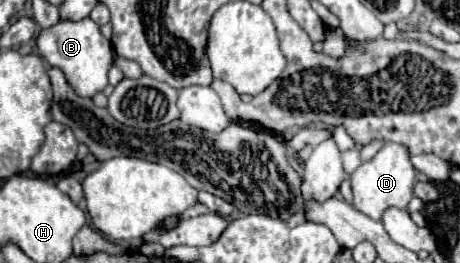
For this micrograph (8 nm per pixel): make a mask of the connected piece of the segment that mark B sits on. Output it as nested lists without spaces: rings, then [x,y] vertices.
[[[89,17],[77,23],[59,21],[57,25],[41,31],[37,39],[37,49],[49,65],[59,67],[65,73],[67,83],[73,87],[77,95],[95,97],[107,87],[107,73],[113,65],[113,47],[111,41],[101,35],[99,25],[93,23]]]

